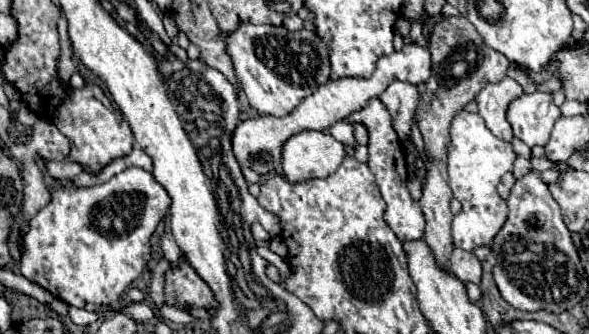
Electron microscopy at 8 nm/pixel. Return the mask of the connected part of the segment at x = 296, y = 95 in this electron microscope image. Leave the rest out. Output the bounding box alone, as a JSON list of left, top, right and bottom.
[225,23,329,117]

